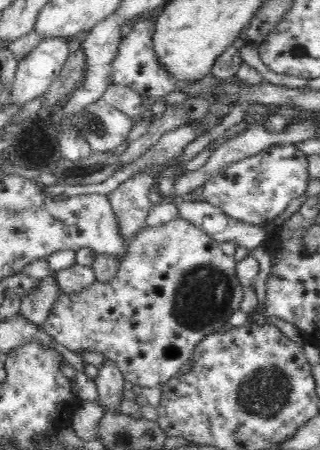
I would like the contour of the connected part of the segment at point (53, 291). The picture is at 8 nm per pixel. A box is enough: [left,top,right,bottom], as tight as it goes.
[19,271,64,326]

